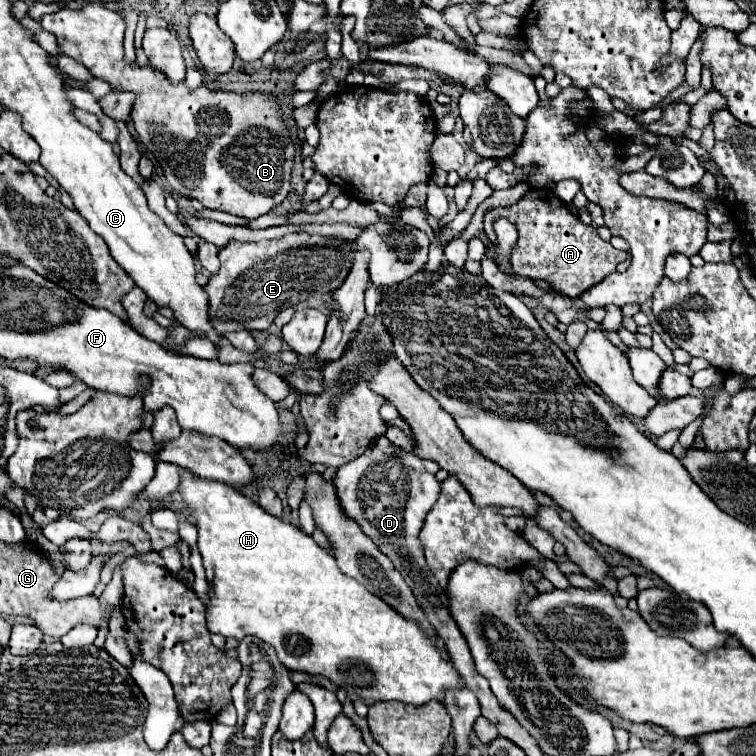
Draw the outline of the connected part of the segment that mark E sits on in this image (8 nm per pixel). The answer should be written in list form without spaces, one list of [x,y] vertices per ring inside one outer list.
[[[294,232],[286,234],[276,240],[262,240],[262,242],[238,242],[232,240],[220,250],[220,272],[210,278],[204,286],[210,298],[210,322],[212,326],[224,336],[232,330],[266,330],[274,318],[286,306],[296,306],[298,302],[306,300],[306,296],[316,292],[334,292],[346,280],[352,262],[354,262],[356,244],[340,238],[326,238],[318,234]]]

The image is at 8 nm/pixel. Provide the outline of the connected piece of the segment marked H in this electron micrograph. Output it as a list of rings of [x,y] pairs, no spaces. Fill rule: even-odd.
[[[180,470],[178,490],[198,524],[198,548],[208,582],[206,628],[212,634],[238,640],[244,636],[258,636],[276,650],[280,664],[288,670],[326,676],[352,698],[400,700],[420,706],[428,700],[442,700],[446,690],[456,688],[460,680],[458,672],[450,660],[442,658],[442,652],[424,636],[420,626],[398,616],[384,600],[340,572],[336,558],[298,526],[264,512],[264,508],[236,488],[202,480],[188,470]]]

